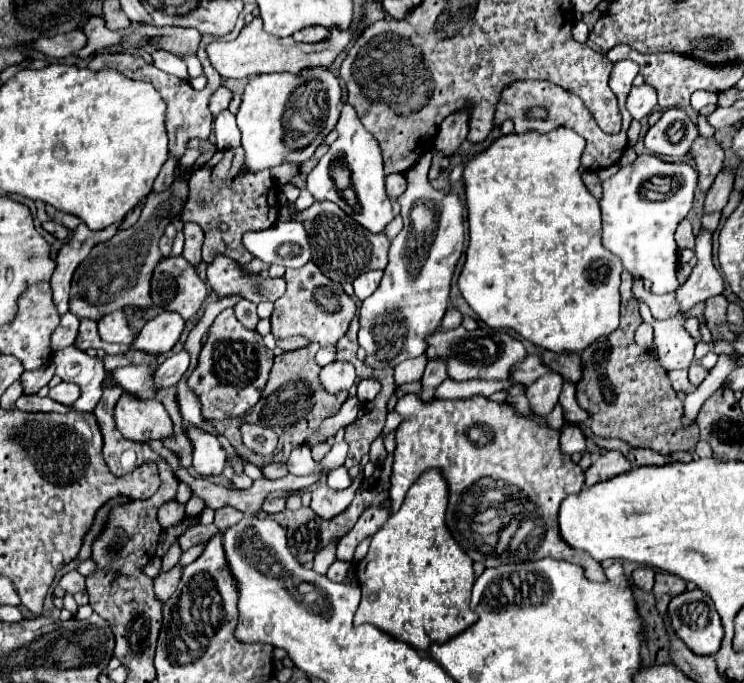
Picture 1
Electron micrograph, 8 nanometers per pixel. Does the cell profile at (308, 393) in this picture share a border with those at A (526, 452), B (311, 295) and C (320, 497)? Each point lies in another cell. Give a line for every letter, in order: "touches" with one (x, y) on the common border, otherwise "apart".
A: apart
B: touches (316, 343)
C: apart

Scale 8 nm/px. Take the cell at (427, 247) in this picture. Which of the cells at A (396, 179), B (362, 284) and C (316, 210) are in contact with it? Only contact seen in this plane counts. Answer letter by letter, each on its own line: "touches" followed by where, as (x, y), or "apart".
A: touches (405, 187)
B: touches (375, 289)
C: touches (387, 254)

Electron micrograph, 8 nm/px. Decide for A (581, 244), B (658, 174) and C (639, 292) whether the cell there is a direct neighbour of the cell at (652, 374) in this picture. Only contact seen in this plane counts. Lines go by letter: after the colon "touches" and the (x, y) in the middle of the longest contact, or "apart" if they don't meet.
A: touches (618, 318)
B: touches (629, 272)
C: touches (632, 291)

